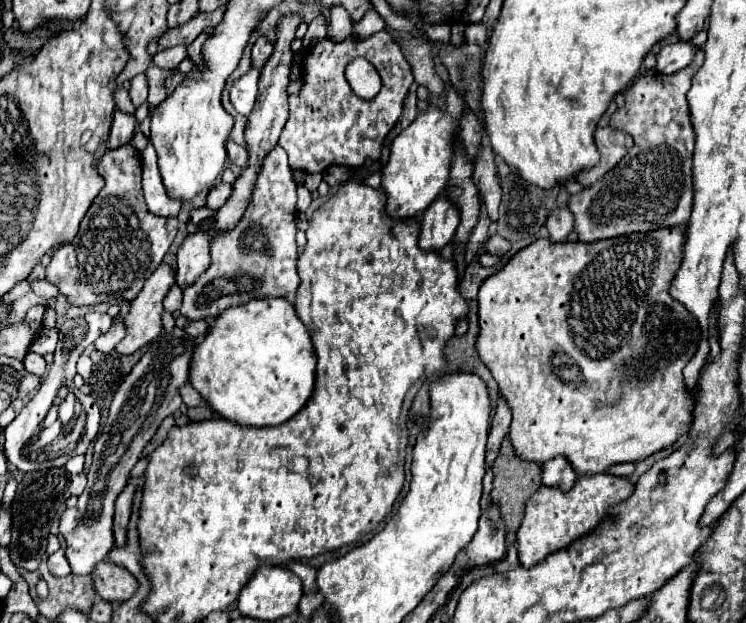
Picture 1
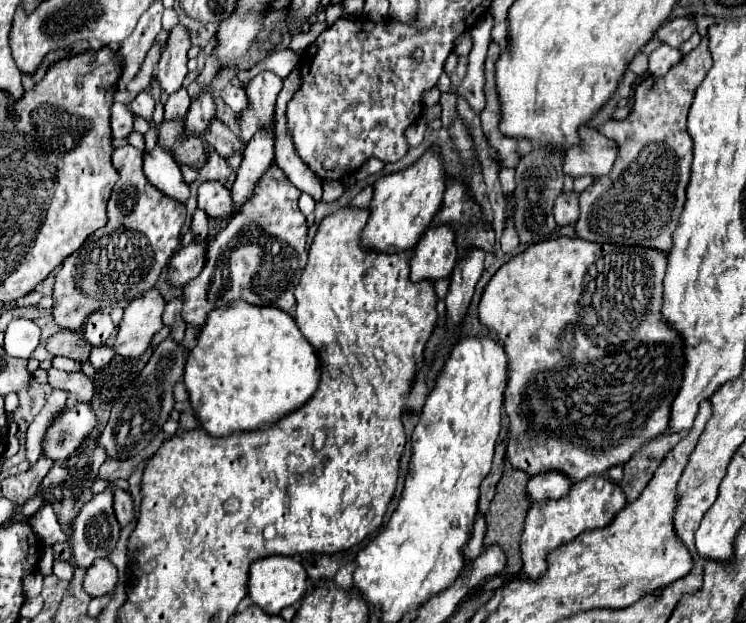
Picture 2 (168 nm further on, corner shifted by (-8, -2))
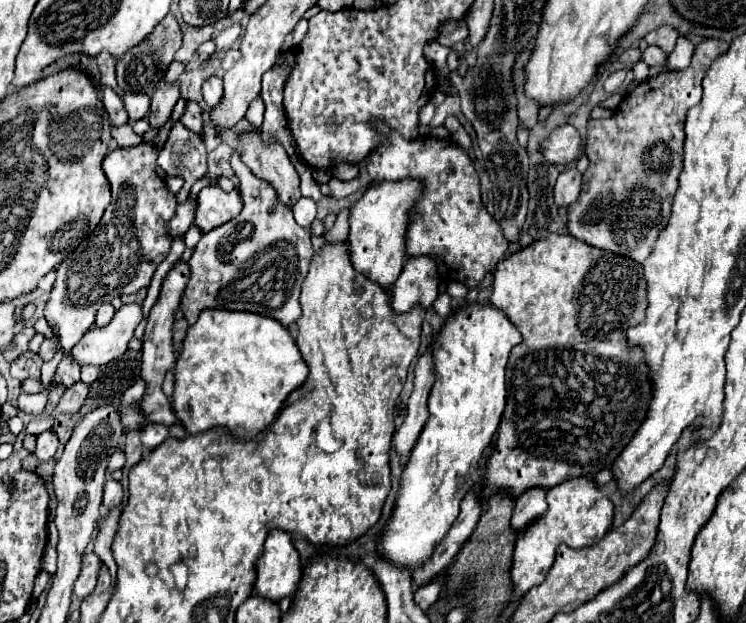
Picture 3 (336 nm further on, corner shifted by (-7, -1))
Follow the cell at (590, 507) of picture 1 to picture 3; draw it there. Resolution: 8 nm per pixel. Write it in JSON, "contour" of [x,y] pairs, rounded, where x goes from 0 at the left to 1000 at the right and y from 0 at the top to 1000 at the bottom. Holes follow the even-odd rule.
{"contour":[[[765,767],[733,787],[733,822],[712,838],[696,860],[688,886],[685,931],[690,937],[690,957],[704,957],[714,941],[725,937],[741,909],[744,883],[749,873],[763,873],[765,880],[787,880],[803,870],[822,835],[822,809],[800,783],[792,767]]]}

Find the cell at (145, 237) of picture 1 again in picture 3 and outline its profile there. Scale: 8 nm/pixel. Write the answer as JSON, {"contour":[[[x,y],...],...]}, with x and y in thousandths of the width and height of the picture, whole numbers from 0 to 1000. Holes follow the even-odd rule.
{"contour":[[[202,231],[157,238],[141,250],[138,276],[149,295],[151,321],[143,331],[130,366],[98,401],[95,424],[92,414],[87,414],[76,430],[76,446],[60,491],[60,514],[66,517],[71,536],[79,543],[84,562],[95,562],[106,549],[106,543],[117,533],[117,526],[125,523],[127,501],[135,488],[149,485],[154,475],[181,472],[186,462],[197,462],[202,456],[208,430],[224,414],[229,398],[229,382],[224,379],[221,363],[235,343],[237,318],[232,308],[224,305],[218,289],[210,283],[208,270],[210,270],[210,241]]]}

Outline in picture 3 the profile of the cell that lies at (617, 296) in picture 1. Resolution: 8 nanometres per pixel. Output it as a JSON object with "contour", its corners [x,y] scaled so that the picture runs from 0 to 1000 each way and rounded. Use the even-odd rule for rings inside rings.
{"contour":[[[739,376],[733,382],[725,382],[714,392],[709,392],[706,398],[685,408],[682,414],[677,414],[666,424],[658,488],[666,491],[666,494],[674,494],[680,510],[698,533],[701,549],[685,562],[682,584],[680,584],[680,655],[674,661],[672,684],[666,690],[666,706],[664,706],[661,729],[658,729],[658,735],[653,742],[653,754],[647,761],[650,770],[647,770],[647,783],[642,790],[642,803],[645,803],[647,812],[653,809],[653,803],[666,787],[682,787],[688,796],[698,796],[709,783],[736,787],[739,780],[752,777],[760,767],[768,767],[768,764],[792,767],[803,754],[816,751],[822,745],[822,738],[832,729],[832,722],[840,716],[840,709],[851,700],[857,684],[862,681],[865,665],[867,665],[867,652],[870,652],[870,642],[873,642],[873,610],[867,604],[867,587],[862,581],[862,562],[859,559],[840,559],[840,543],[838,543],[838,530],[843,523],[857,520],[865,510],[867,469],[865,469],[865,443],[862,443],[862,427],[859,424],[854,424],[843,414],[819,408],[814,401],[795,398],[795,395],[773,385],[765,376]]]}

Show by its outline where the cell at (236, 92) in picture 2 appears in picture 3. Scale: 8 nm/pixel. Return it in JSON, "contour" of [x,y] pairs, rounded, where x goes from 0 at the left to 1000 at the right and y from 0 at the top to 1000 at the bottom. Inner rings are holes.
{"contour":[[[280,122],[280,125],[272,132],[269,151],[272,151],[272,161],[275,161],[283,173],[286,173],[288,167],[294,167],[294,161],[296,161],[296,154],[299,154],[299,135],[296,135],[296,125]]]}

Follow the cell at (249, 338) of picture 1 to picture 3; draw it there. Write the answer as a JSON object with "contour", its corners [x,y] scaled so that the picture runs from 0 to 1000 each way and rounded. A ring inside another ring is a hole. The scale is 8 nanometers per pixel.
{"contour":[[[277,494],[267,504],[267,514],[253,523],[245,546],[245,562],[235,581],[235,626],[229,652],[237,674],[253,697],[302,687],[307,693],[323,693],[326,706],[339,706],[369,674],[382,639],[406,616],[412,600],[414,591],[403,575],[395,546],[374,517],[336,501]]]}

